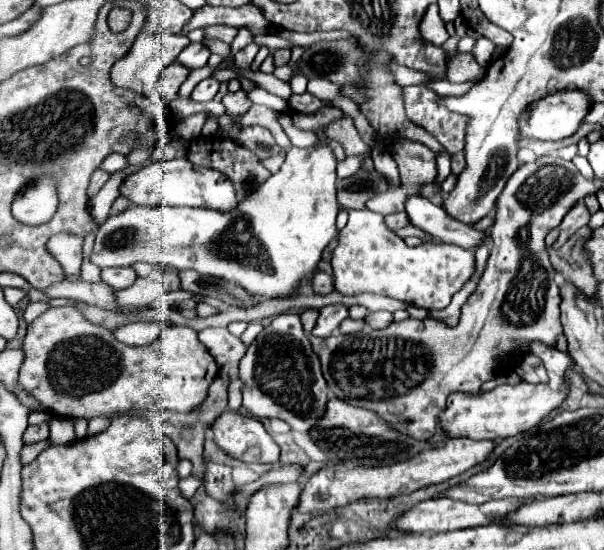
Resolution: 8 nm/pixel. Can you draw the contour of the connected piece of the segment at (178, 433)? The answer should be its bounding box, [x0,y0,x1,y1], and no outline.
[132,373,230,483]

